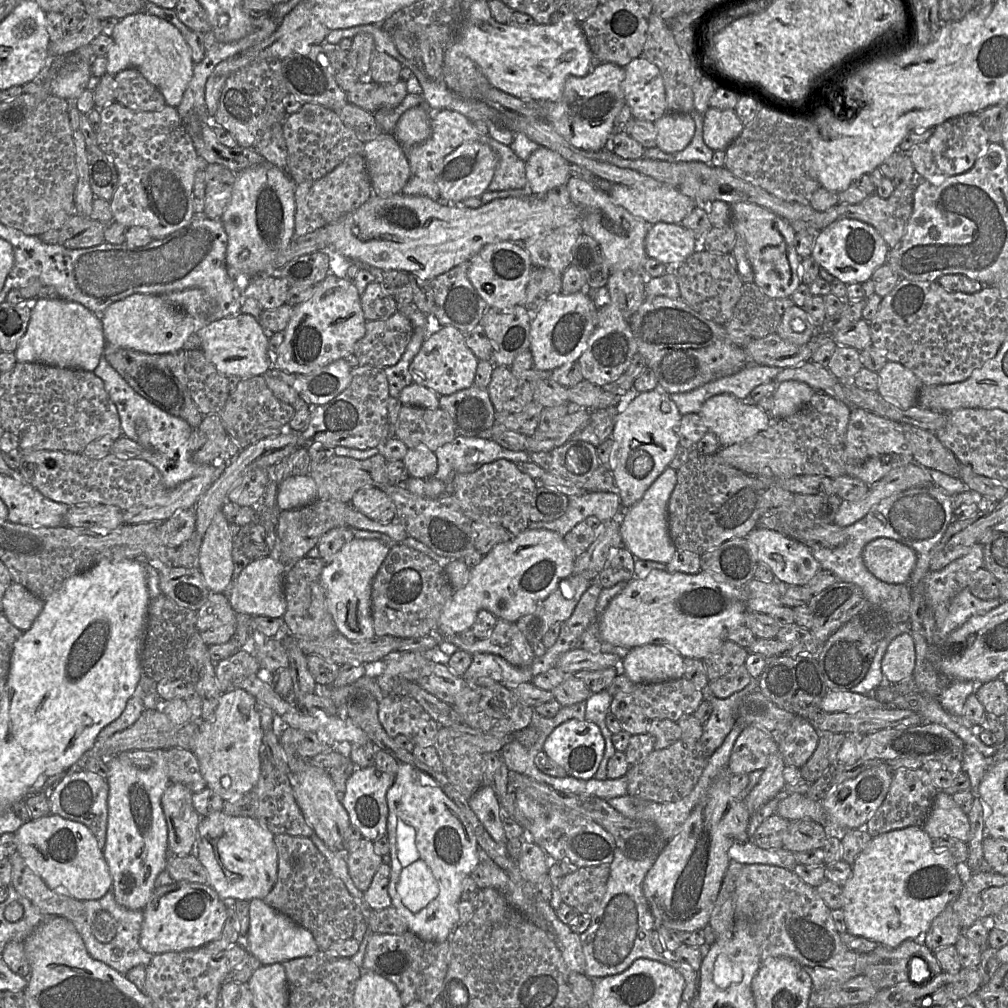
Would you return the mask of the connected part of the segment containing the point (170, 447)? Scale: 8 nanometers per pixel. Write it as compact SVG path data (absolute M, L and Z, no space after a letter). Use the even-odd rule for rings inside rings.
M104 355L101 356L93 373L102 379L105 390L116 405L123 435L143 446L144 451L139 458L159 470L167 490L174 489L192 478L215 473L215 462L198 464L192 459L196 449L197 429L192 428L184 419L162 411L138 394L111 366ZM137 421L143 421L144 428L139 428Z

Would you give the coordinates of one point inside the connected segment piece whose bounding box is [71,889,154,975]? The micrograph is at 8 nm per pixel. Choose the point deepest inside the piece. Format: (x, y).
(124, 952)

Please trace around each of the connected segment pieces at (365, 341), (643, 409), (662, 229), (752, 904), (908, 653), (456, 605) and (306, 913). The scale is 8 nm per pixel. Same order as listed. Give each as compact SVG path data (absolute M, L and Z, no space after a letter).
M399 311L383 320L366 321L366 332L354 346L359 366L386 368L398 363L413 336L411 321Z
M660 388L632 393L621 408L611 434L614 441L612 475L620 504L625 509L640 501L650 485L669 467L679 447L681 417L670 394Z
M655 223L651 225L645 238L647 256L671 269L684 262L699 246L699 240L681 223Z
M765 864L744 865L736 879L735 911L736 917L745 917L751 921L752 935L760 949L761 963L777 957L796 961L809 974L814 991L862 975L867 966L868 953L856 953L846 947L835 927L832 910L818 895L816 888L805 883L793 871Z
M910 631L895 637L889 644L881 663L886 683L898 683L912 676L916 650Z
M527 528L509 541L494 546L483 556L478 565L470 569L468 583L453 592L439 617L436 631L443 636L458 635L471 628L480 610L487 610L496 618L515 623L522 616L531 613L538 600L543 600L551 594L560 581L573 574L574 561L574 554L566 545L562 535L551 530Z
M277 834L274 841L278 852L277 880L263 901L309 930L320 950L326 951L332 943L353 937L356 925L363 921L362 911L343 881L332 873L326 858L310 837Z

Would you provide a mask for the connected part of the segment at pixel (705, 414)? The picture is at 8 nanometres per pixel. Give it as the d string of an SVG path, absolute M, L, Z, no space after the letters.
M729 394L715 395L703 403L699 415L708 431L714 433L722 446L745 442L765 430L770 422L769 412L757 405L746 404Z

